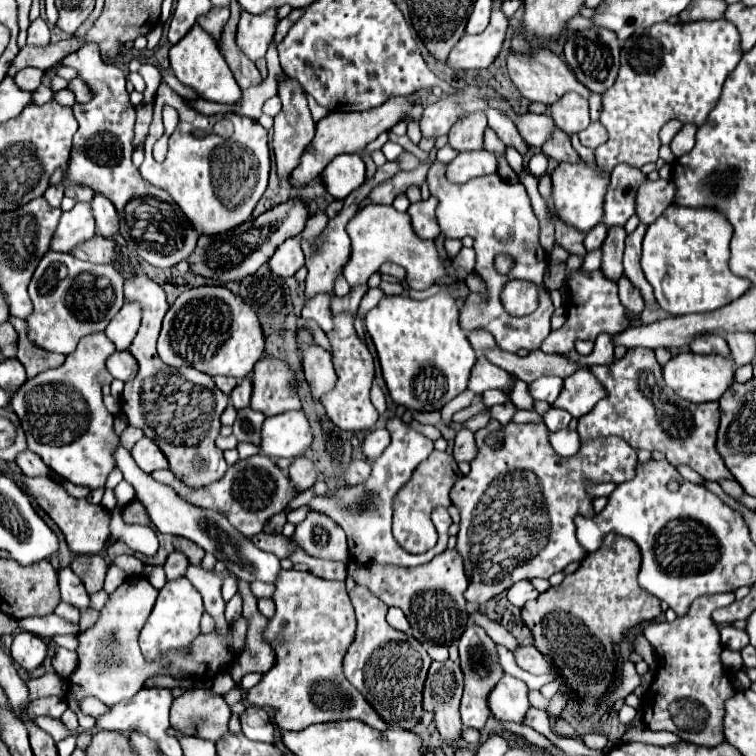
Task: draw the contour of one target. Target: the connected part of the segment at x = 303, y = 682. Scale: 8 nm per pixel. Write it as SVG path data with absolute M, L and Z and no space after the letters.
M281 569L273 585L275 585L275 593L271 599L275 601L277 609L275 615L267 619L265 641L275 651L275 665L265 673L265 679L261 679L253 689L247 691L249 705L273 709L275 711L273 723L279 729L287 729L287 731L301 731L315 723L329 723L341 719L357 719L379 731L385 731L387 723L365 701L365 697L345 679L343 673L343 657L353 641L353 631L357 625L353 605L345 591L345 581L325 581L307 571Z

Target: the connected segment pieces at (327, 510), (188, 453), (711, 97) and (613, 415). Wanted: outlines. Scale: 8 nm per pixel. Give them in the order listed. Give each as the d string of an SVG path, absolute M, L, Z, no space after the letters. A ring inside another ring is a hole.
M399 417L389 419L386 428L391 435L391 445L385 449L385 453L377 461L381 465L373 465L371 477L361 485L337 489L337 493L329 493L327 497L315 495L309 503L309 507L311 507L311 511L319 511L319 513L333 517L333 521L343 527L343 531L347 533L347 539L349 539L349 549L351 549L353 561L365 563L365 565L393 563L393 565L401 565L401 567L413 567L413 565L421 565L421 555L413 555L413 553L407 553L405 549L401 549L401 545L393 539L393 533L391 533L393 497L409 481L415 467L423 459L429 457L429 453L433 451L433 441L427 439L425 435L417 433L413 427L403 423Z
M131 275L125 279L125 299L141 301L143 321L137 337L133 339L129 351L139 363L139 373L135 379L125 383L121 393L121 413L127 417L131 427L139 427L145 437L153 439L157 447L169 461L169 469L189 487L205 487L219 477L225 475L227 463L223 459L223 451L215 447L215 439L219 435L221 423L219 417L229 403L229 397L217 389L213 379L193 367L169 367L165 365L155 349L161 321L169 309L165 299L165 291L159 283L155 283L147 275ZM195 457L203 457L203 467L195 469Z
M725 19L687 21L687 23L663 21L633 33L621 49L621 67L615 85L601 95L601 103L603 103L601 123L607 127L609 141L595 149L597 165L613 171L613 167L619 163L643 167L645 163L657 161L657 153L661 145L659 143L661 127L671 119L679 119L681 123L695 123L697 127L703 125L709 111L717 105L721 97L721 87L727 75L741 61L741 55L743 51L739 45L739 31L735 29L733 23Z
M629 349L627 355L623 359L615 359L613 365L595 365L591 371L605 385L609 397L601 399L579 419L577 431L581 441L619 435L633 449L663 451L671 465L687 465L703 479L733 479L721 457L715 453L719 403L697 405L675 395L675 391L665 385L663 369L651 349Z

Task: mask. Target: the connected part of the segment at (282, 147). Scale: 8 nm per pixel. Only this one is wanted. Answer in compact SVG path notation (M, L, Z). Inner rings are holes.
M287 75L279 77L279 99L283 103L283 109L275 117L273 151L275 151L275 163L277 163L277 171L279 171L281 179L287 179L289 173L297 167L297 163L301 159L301 153L313 141L313 135L315 135L315 121L311 119L311 113L309 113L305 97L307 95L305 95L303 87L295 79L289 79Z

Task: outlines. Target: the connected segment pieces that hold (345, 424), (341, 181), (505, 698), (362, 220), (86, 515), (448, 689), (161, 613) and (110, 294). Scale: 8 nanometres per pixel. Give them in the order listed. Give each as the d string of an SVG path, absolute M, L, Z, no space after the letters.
M335 313L331 317L333 317L335 327L333 327L333 331L327 333L327 337L329 337L331 351L333 351L331 355L333 355L333 367L337 373L337 383L329 393L325 393L321 397L321 403L327 409L329 419L337 427L351 431L351 433L367 431L375 425L375 421L379 417L377 409L373 407L373 403L369 399L369 389L373 383L373 357L371 357L367 345L359 339L359 335L353 327L355 317L351 313Z
M341 153L323 169L321 181L335 199L345 199L365 181L365 163L357 153Z
M505 675L501 683L489 693L489 707L493 711L493 717L497 721L509 721L509 723L525 723L527 711L529 711L529 699L527 699L527 685L521 679L515 679L511 675Z
M365 205L365 207L361 207L357 211L357 215L349 221L347 233L351 237L351 255L349 255L349 261L343 269L343 275L351 287L367 283L367 279L375 271L379 271L379 267L385 261L391 261L391 263L405 267L407 285L417 291L431 287L435 279L447 275L443 269L443 263L437 255L435 243L419 239L413 233L409 215L397 211L393 205Z
M23 477L23 483L37 505L43 507L45 513L59 525L73 553L95 555L105 547L105 541L109 539L109 511L103 505L91 505L87 499L75 499L67 495L67 491L49 477Z
M433 661L423 689L423 711L431 711L443 739L461 741L459 701L463 673L455 661Z
M181 577L177 581L169 581L157 597L157 603L153 607L153 613L149 617L149 621L145 623L143 631L139 634L139 645L141 651L151 662L159 658L159 656L172 648L185 648L197 635L199 631L199 621L203 615L203 601L201 601L201 593L191 585L191 581L187 577Z
M49 251L29 285L33 313L25 319L27 337L33 345L69 355L75 351L81 337L99 333L115 317L123 305L123 277L113 265L95 265L71 257L69 253Z

